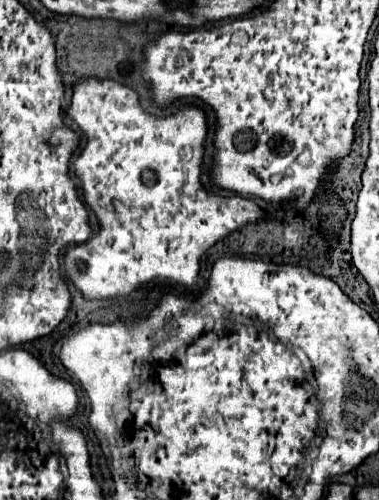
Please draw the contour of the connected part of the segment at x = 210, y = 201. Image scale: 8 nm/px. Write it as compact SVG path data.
M90 77L74 87L66 115L88 139L76 159L76 175L84 187L84 202L102 225L92 239L70 247L64 257L66 277L86 299L122 297L152 279L170 279L182 285L194 285L200 270L200 255L208 247L242 225L264 217L250 199L238 195L220 197L202 187L200 165L204 155L202 143L206 135L206 117L198 107L184 107L174 115L154 117L140 109L138 95L130 87L113 79Z

